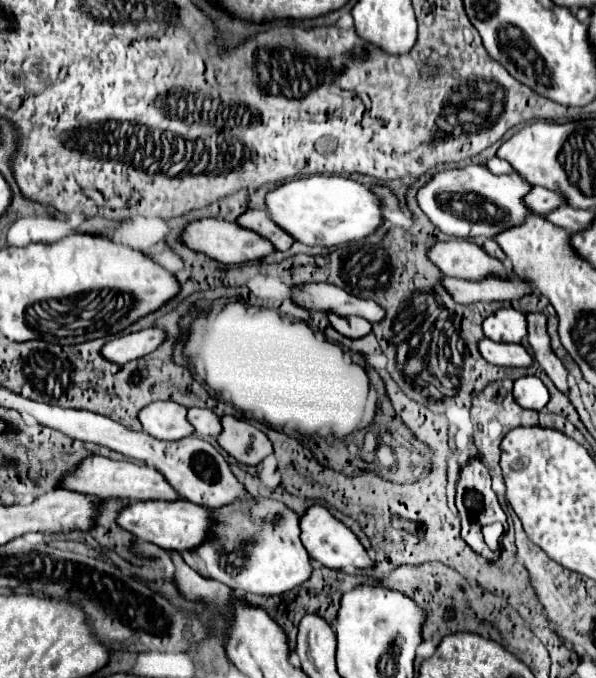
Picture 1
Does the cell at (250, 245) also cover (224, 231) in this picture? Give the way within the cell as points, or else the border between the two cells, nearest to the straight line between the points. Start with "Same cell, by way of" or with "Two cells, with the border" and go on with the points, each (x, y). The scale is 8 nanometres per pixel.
Same cell, by way of (239, 238)

